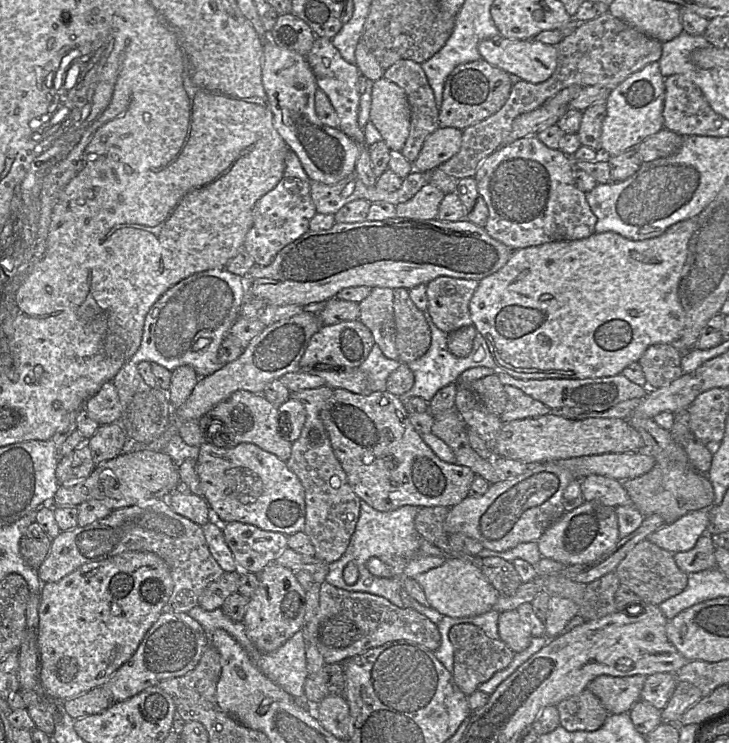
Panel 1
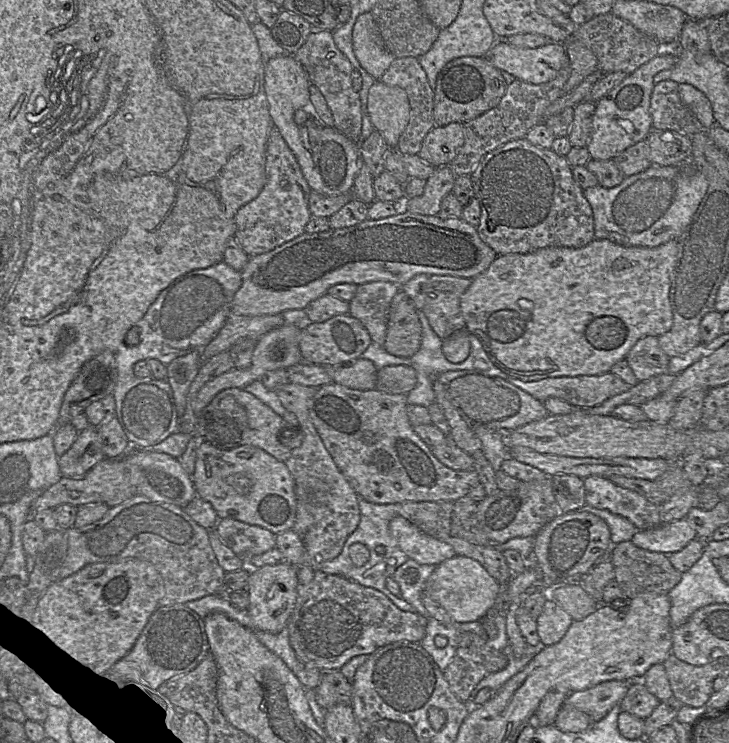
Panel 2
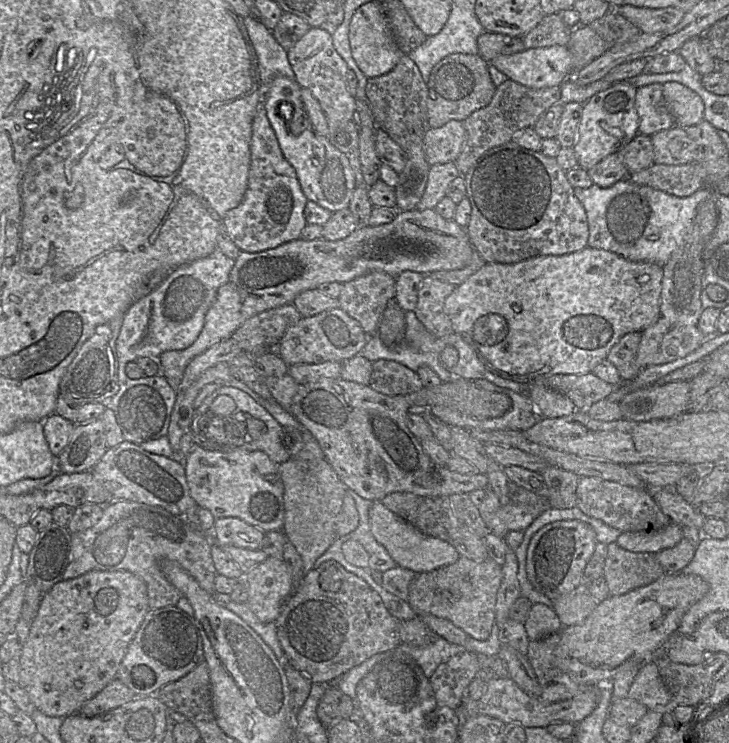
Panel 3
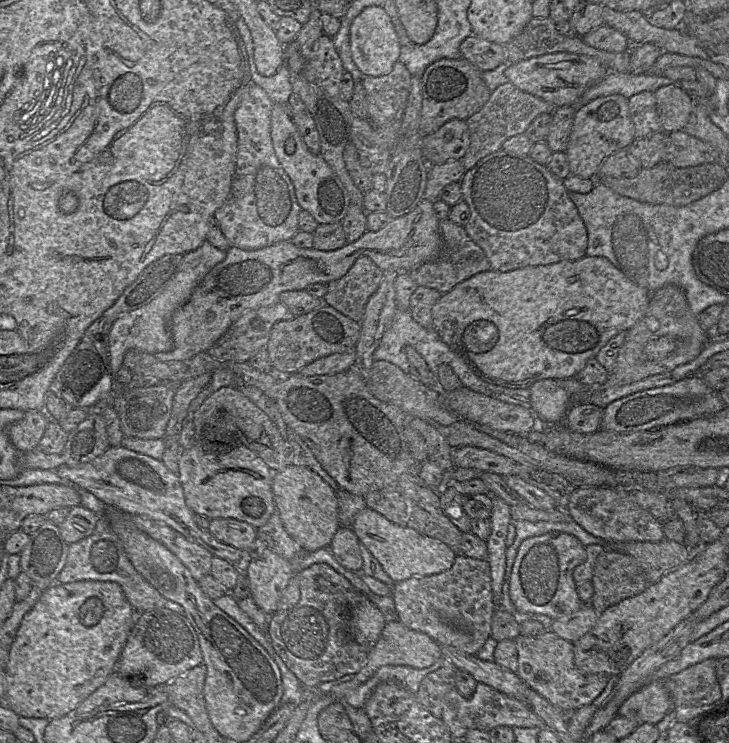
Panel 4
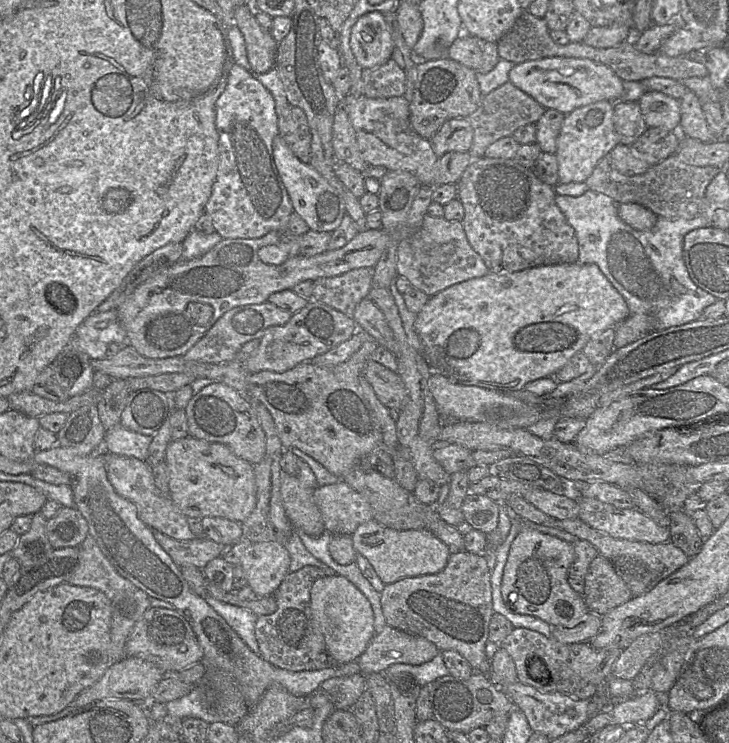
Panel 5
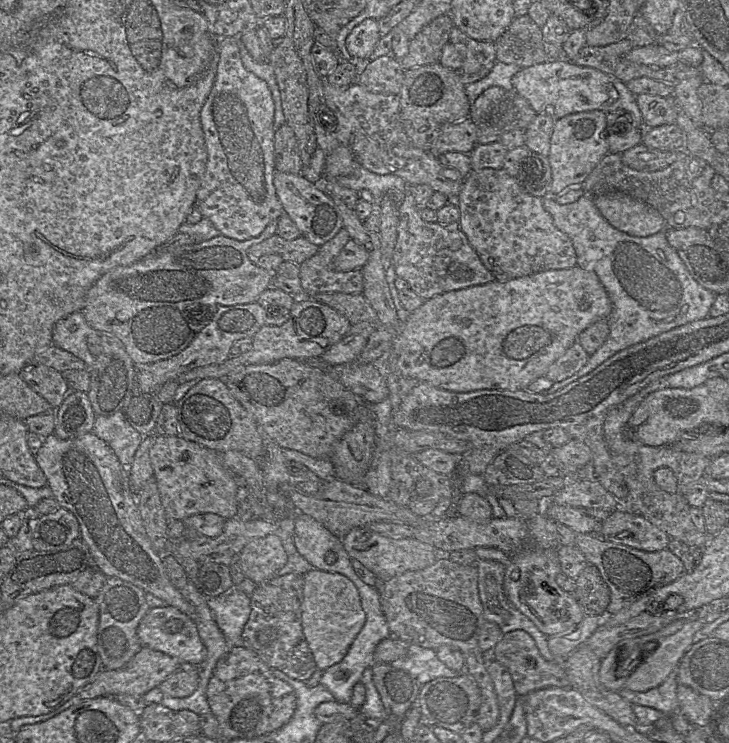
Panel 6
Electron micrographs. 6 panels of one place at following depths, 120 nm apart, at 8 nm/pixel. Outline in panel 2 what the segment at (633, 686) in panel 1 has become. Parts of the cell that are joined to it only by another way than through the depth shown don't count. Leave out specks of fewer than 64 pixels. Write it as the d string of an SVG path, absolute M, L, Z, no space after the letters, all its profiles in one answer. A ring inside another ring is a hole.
M610 680L583 691L571 692L564 706L575 707L587 713L594 722L603 719L626 696L630 682Z

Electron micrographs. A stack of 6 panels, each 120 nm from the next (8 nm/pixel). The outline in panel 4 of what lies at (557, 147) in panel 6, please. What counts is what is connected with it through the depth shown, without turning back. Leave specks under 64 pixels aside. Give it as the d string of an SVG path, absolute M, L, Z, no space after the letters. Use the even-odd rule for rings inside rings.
M614 94L598 97L577 107L565 150L570 175L585 179L597 179L599 168L604 160L615 151L627 149L633 140L634 129L629 114L628 98Z

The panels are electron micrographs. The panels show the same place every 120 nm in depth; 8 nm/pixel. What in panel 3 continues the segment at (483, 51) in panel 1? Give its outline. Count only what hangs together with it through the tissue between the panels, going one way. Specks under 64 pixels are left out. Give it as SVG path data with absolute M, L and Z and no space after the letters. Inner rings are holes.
M558 45L499 55L489 64L532 89L559 86L573 73L571 53L567 47Z

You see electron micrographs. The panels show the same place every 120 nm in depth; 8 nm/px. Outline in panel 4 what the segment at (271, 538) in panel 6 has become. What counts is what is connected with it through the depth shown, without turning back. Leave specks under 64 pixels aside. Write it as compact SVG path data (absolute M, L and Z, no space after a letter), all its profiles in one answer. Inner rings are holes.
M273 551L253 559L246 572L250 596L263 612L272 615L293 575L291 563Z

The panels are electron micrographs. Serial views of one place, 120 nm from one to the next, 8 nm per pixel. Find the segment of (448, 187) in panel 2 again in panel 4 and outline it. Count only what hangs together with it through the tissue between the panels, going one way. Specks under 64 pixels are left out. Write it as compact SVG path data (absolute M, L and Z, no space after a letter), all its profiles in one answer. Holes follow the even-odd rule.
M461 160L430 165L424 198L432 202L440 200L442 190L453 182L459 182L465 172L466 169Z

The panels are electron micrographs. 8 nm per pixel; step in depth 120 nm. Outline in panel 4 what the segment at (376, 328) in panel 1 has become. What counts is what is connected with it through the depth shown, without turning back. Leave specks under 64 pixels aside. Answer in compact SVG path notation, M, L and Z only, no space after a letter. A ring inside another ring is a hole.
M359 257L348 272L340 279L327 283L327 292L322 298L325 304L332 306L343 315L359 323L364 315L369 298L377 291L382 282L384 271L369 257Z

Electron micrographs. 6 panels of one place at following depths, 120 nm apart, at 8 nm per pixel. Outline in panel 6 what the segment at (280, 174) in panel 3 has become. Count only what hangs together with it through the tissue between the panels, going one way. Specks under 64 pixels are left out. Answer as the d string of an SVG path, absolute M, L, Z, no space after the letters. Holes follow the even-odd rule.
M238 38L221 39L215 81L201 109L207 164L195 205L221 235L244 241L259 236L284 210L274 186L275 103L268 84L244 67Z

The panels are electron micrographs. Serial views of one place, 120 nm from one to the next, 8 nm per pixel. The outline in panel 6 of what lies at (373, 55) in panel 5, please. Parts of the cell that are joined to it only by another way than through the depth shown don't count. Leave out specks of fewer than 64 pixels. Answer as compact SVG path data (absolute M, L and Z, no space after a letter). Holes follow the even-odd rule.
M367 18L346 39L349 54L356 60L369 58L381 39L378 20Z

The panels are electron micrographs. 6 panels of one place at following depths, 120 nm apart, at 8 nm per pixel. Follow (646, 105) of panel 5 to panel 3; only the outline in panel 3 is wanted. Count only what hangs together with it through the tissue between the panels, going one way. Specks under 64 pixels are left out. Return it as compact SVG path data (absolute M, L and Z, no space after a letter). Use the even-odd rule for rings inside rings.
M668 82L663 85L663 96L676 126L687 128L704 120L705 104L690 88L680 83Z

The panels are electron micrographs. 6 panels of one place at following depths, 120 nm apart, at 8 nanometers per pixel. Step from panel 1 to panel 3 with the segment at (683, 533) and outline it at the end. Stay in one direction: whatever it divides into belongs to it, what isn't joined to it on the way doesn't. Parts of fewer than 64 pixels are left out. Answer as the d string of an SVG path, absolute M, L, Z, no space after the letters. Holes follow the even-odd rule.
M669 523L663 529L623 532L617 539L617 543L625 550L636 553L658 553L664 549L674 547L683 539L682 527Z

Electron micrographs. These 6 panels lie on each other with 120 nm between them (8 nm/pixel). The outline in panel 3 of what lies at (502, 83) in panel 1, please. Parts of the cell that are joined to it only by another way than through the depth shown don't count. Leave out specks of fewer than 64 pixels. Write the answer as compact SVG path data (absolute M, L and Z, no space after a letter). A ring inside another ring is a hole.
M455 53L437 63L427 81L427 128L440 128L451 120L465 121L473 112L492 100L494 85L487 63L479 54Z

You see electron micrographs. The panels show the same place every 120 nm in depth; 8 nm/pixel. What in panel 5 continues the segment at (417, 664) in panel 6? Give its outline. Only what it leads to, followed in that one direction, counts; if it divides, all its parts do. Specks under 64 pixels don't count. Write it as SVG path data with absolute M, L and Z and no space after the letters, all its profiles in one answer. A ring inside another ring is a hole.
M439 653L431 661L424 664L393 664L383 672L383 676L386 679L399 674L409 674L421 688L441 677L448 676L449 672Z

